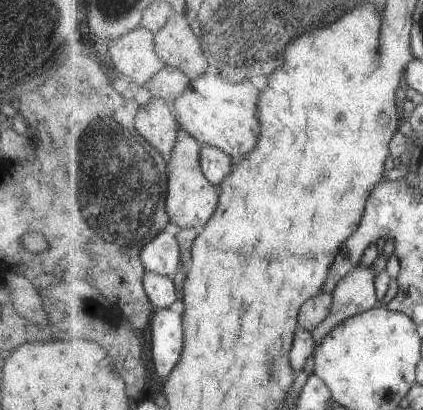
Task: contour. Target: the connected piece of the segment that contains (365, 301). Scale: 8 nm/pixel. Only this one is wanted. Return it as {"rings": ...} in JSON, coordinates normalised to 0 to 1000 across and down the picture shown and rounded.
{"rings":[[[846,644],[837,661],[799,690],[787,712],[787,744],[775,776],[740,805],[749,849],[790,798],[820,776],[884,749],[894,734],[884,683],[889,683],[884,649],[879,644],[870,649]]]}

